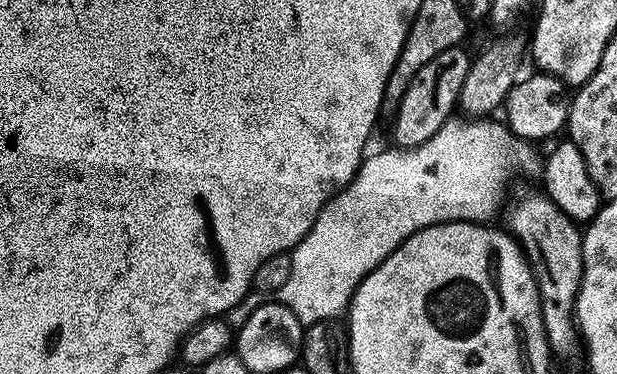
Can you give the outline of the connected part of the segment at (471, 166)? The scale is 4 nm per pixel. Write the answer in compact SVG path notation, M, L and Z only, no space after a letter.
M490 117L458 118L447 119L433 137L415 147L367 154L353 181L337 191L324 209L320 209L312 229L308 229L303 239L292 248L292 273L276 292L277 298L296 313L300 322L309 325L345 316L364 277L379 267L404 240L425 227L437 223L490 221L498 210L498 214L503 210L507 198L506 182L514 171L514 150L520 147L519 140L505 122L493 123L495 120Z

